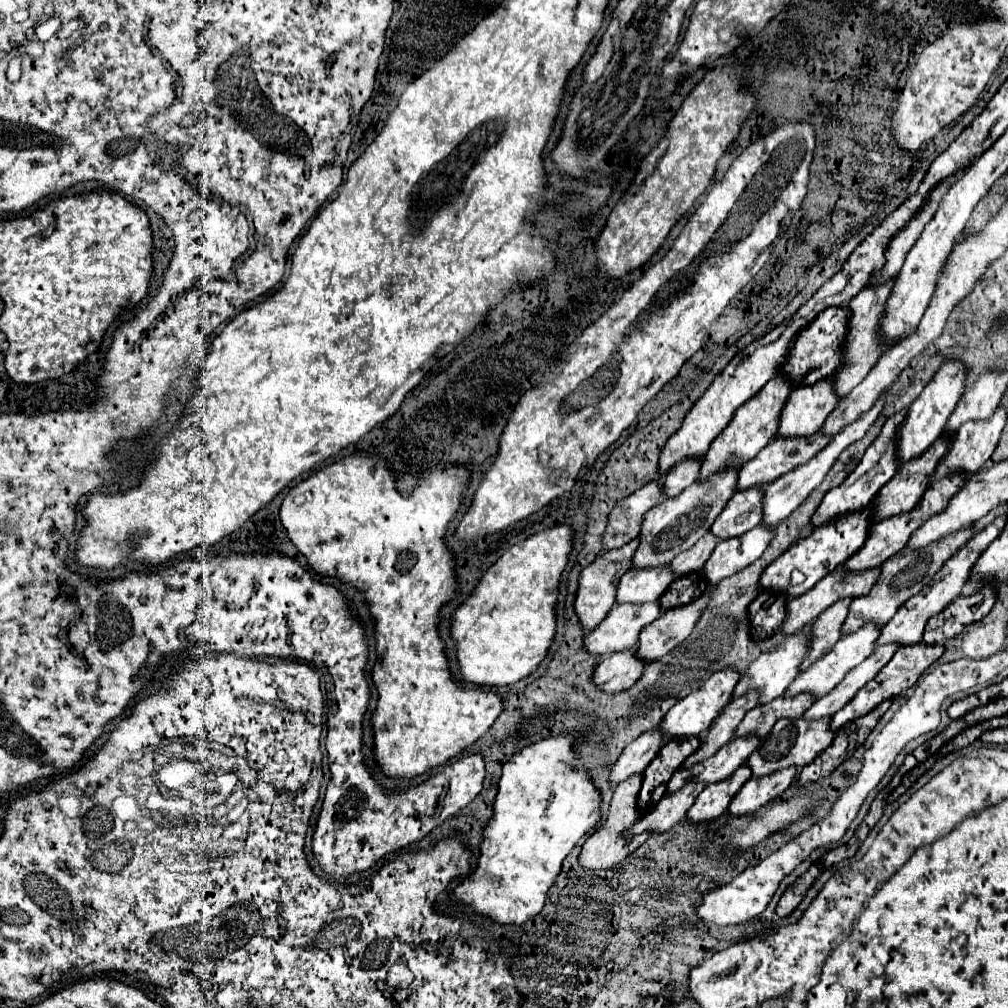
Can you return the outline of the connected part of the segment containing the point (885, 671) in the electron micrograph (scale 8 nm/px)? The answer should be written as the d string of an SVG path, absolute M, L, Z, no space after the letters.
M916 643L916 645L910 645L910 647L900 647L894 657L888 661L886 667L880 669L878 677L874 677L868 685L864 685L860 689L860 693L846 705L842 707L830 721L830 731L836 733L842 725L846 725L848 721L854 721L858 717L864 717L866 713L870 713L872 709L876 709L882 701L888 701L888 699L894 699L896 695L900 695L902 691L910 689L918 679L920 675L944 653L944 647L942 645L924 645L924 643Z

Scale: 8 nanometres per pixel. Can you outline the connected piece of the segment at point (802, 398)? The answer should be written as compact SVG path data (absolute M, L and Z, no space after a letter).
M824 379L818 385L794 389L782 407L780 425L774 437L798 439L814 435L836 403L838 397L834 395L830 379Z

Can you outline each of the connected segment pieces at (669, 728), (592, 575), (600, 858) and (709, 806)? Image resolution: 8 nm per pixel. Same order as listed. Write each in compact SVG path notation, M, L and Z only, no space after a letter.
M724 669L714 673L698 691L686 695L682 701L678 701L662 719L660 723L660 731L664 735L668 735L670 739L682 739L682 737L698 737L700 733L706 733L708 727L712 725L714 717L720 713L720 709L724 705L730 703L730 695L734 691L734 685L738 683L740 675L732 669Z
M632 539L624 547L614 549L610 553L602 551L590 565L586 565L582 569L580 579L578 579L580 585L578 585L578 591L576 591L574 611L576 611L576 617L578 617L578 621L582 623L582 627L586 631L594 629L606 617L606 613L612 609L612 605L616 601L616 585L618 585L620 577L630 569L630 559L632 559L636 547L638 547L638 539Z
M636 775L636 777L630 777L630 779L626 779L624 783L620 783L616 787L604 825L582 847L582 853L578 857L578 863L582 867L594 869L594 871L608 871L608 869L616 869L624 859L628 859L628 855L632 853L632 847L630 847L632 839L624 839L622 833L628 831L628 827L632 827L636 823L636 819L638 819L636 799L638 799L640 783L642 783L642 775Z
M744 765L734 771L734 775L722 783L712 783L706 785L692 809L688 811L688 821L694 823L710 823L718 819L730 805L732 797L738 793L738 789L752 777L750 769Z

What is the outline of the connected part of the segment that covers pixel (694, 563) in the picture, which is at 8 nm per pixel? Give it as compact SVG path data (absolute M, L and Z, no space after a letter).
M706 533L692 549L676 555L674 561L670 563L670 567L674 569L674 577L680 577L682 573L700 571L702 565L708 561L710 553L714 551L714 545L718 545L718 539L714 539L710 533Z

